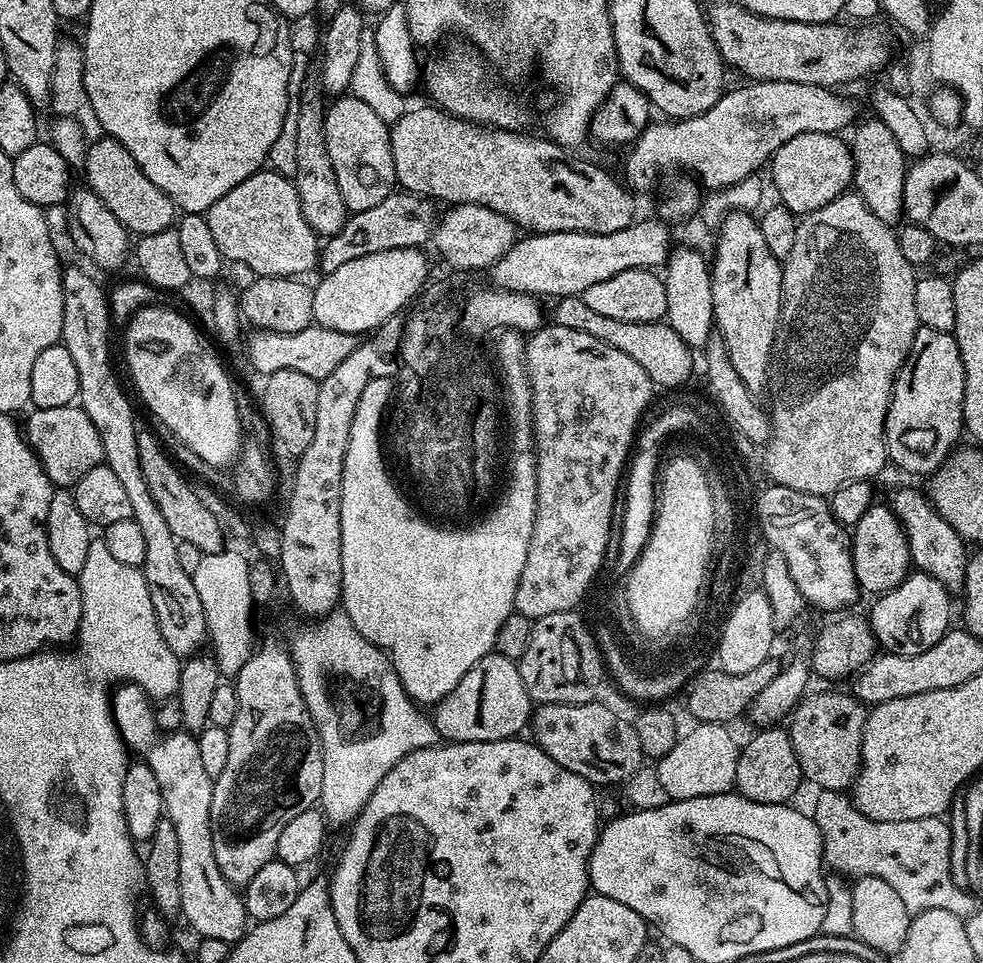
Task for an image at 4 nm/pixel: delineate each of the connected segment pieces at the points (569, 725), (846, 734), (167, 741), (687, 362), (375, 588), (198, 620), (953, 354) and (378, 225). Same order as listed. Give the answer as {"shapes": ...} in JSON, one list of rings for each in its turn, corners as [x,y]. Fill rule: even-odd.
{"shapes":[[[[541,704],[530,721],[531,739],[558,766],[574,770],[594,786],[623,785],[645,763],[635,727],[627,719],[615,716],[605,706],[591,704]]],[[[816,692],[805,695],[792,712],[786,727],[798,758],[801,777],[817,789],[843,793],[860,775],[860,747],[869,709],[855,696],[844,692]]],[[[123,683],[111,693],[112,717],[120,731],[124,745],[133,753],[136,752],[143,763],[154,770],[154,778],[158,778],[158,787],[162,790],[164,815],[174,822],[174,830],[178,834],[178,863],[182,882],[182,906],[180,916],[200,938],[218,938],[218,942],[226,942],[230,946],[244,937],[250,924],[248,911],[244,908],[241,893],[218,870],[218,861],[214,858],[214,838],[210,834],[210,802],[212,801],[212,785],[214,777],[206,774],[196,736],[187,730],[179,732],[161,732],[156,721],[156,708],[153,701],[136,684]]],[[[583,295],[561,296],[550,308],[551,323],[558,326],[570,326],[574,330],[582,330],[582,334],[591,334],[606,346],[614,346],[614,350],[622,350],[629,358],[634,358],[642,370],[651,378],[653,385],[660,388],[676,388],[688,380],[692,372],[693,349],[678,336],[667,322],[639,324],[638,322],[621,322],[619,318],[606,318],[606,314],[597,314],[591,306],[586,306]]],[[[387,376],[374,378],[366,382],[366,390],[362,390],[362,398],[358,398],[358,406],[354,410],[354,422],[350,422],[350,442],[346,446],[346,462],[342,470],[342,590],[340,598],[342,610],[350,618],[350,622],[362,634],[362,638],[369,640],[374,646],[381,648],[388,660],[394,666],[406,694],[417,706],[435,706],[462,682],[462,678],[477,664],[483,656],[488,655],[496,647],[498,630],[502,630],[502,622],[513,615],[516,607],[516,591],[518,582],[522,578],[522,570],[526,566],[528,548],[532,544],[532,530],[536,526],[536,496],[526,496],[524,512],[520,516],[506,514],[504,506],[497,504],[492,512],[485,515],[472,527],[458,526],[458,528],[439,528],[439,523],[425,518],[419,511],[414,510],[403,492],[390,479],[389,469],[386,467],[386,457],[382,451],[382,421],[390,408],[390,401],[394,396],[394,384]]],[[[68,267],[63,269],[63,273],[60,339],[66,350],[70,350],[70,358],[74,358],[74,367],[78,370],[78,407],[86,414],[86,418],[90,418],[90,422],[94,422],[94,430],[98,430],[98,438],[102,442],[104,463],[122,481],[126,495],[130,497],[131,519],[138,522],[138,530],[142,530],[142,539],[146,542],[142,571],[150,590],[150,602],[154,602],[158,630],[162,630],[162,642],[166,642],[166,646],[170,646],[178,658],[195,656],[209,639],[206,610],[202,610],[202,598],[198,598],[192,573],[182,570],[178,562],[176,535],[166,523],[162,510],[158,510],[158,502],[154,502],[154,496],[150,494],[142,474],[138,458],[136,412],[112,369],[112,352],[108,349],[108,297],[105,289],[100,289],[99,282],[90,273]]],[[[921,326],[892,387],[884,427],[888,459],[904,472],[931,477],[961,443],[964,431],[964,363],[958,342],[951,332]]],[[[394,190],[378,206],[370,206],[370,210],[353,212],[348,221],[338,230],[336,236],[327,237],[320,246],[318,268],[324,276],[334,274],[338,266],[346,262],[354,262],[354,258],[362,258],[366,254],[378,254],[378,250],[394,250],[395,248],[420,248],[433,239],[433,229],[437,225],[438,211],[433,201],[417,196],[411,192]]]]}

